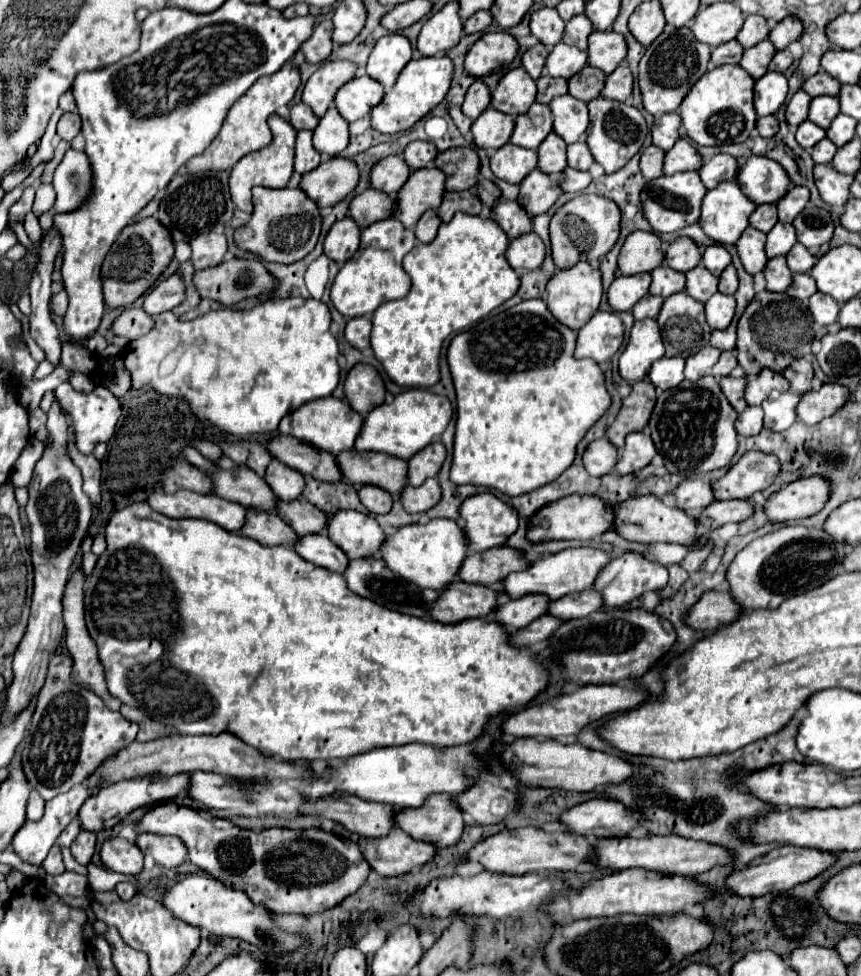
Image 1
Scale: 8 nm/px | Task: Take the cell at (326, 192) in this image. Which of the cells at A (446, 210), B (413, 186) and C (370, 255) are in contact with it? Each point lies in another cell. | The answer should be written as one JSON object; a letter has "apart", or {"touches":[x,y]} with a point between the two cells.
{"A":"apart","B":"apart","C":"apart"}

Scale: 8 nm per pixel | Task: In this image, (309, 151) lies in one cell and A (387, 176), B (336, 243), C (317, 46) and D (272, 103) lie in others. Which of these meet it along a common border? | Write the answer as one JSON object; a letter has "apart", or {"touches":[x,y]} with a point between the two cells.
{"A":"apart","B":"apart","C":"apart","D":"apart"}

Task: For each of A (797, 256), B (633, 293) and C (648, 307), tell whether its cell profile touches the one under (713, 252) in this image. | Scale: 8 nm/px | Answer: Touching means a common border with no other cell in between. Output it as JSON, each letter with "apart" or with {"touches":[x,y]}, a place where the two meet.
{"A":"apart","B":"apart","C":"apart"}

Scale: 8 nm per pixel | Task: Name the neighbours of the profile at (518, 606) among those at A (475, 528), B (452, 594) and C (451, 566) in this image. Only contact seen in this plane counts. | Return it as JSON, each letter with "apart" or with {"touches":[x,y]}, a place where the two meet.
{"A":"apart","B":{"touches":[496,607]},"C":"apart"}

